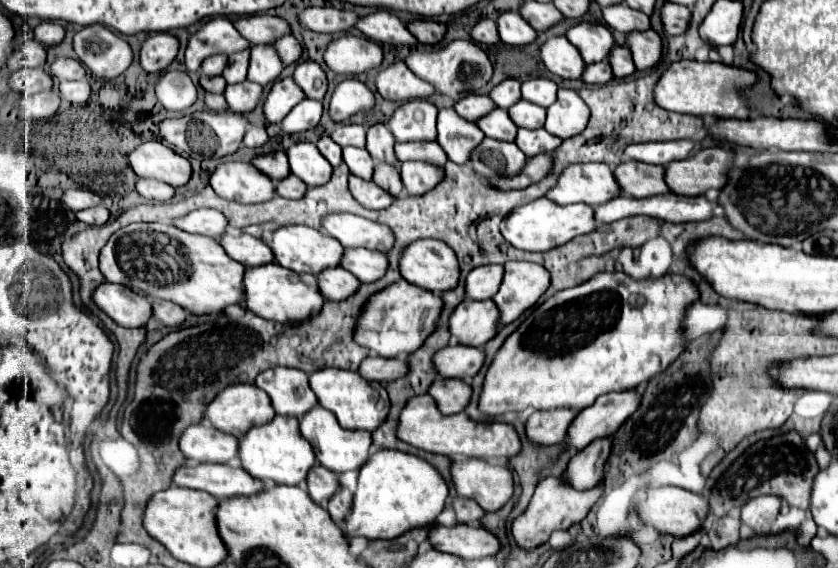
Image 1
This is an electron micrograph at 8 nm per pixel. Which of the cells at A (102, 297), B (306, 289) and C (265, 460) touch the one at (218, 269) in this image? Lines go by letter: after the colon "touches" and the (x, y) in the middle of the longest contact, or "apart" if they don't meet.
A: touches (130, 289)
B: touches (244, 286)
C: apart

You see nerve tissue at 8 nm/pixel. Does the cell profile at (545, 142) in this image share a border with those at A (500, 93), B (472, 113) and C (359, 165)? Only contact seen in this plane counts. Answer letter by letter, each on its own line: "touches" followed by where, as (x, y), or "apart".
A: apart
B: apart
C: apart

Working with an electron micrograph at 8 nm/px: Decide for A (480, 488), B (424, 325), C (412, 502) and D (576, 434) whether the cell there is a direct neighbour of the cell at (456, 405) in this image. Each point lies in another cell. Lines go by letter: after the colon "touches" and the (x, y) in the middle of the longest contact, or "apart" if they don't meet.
A: apart
B: apart
C: apart
D: apart

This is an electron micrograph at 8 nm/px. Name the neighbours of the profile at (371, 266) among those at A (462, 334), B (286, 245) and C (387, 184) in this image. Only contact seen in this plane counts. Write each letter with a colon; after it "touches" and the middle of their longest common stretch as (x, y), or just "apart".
A: apart
B: touches (342, 256)
C: apart

